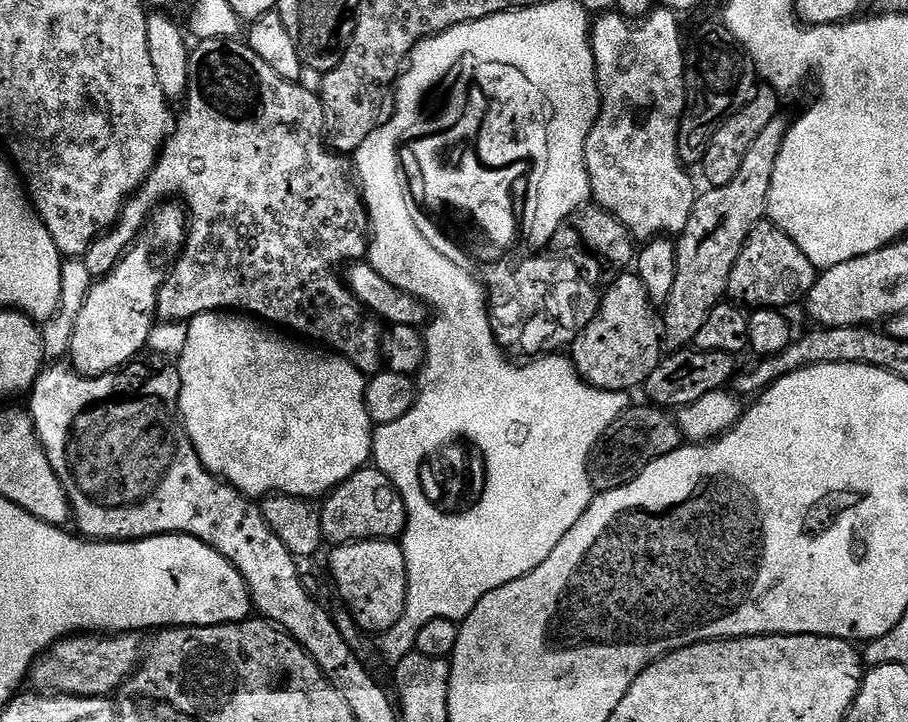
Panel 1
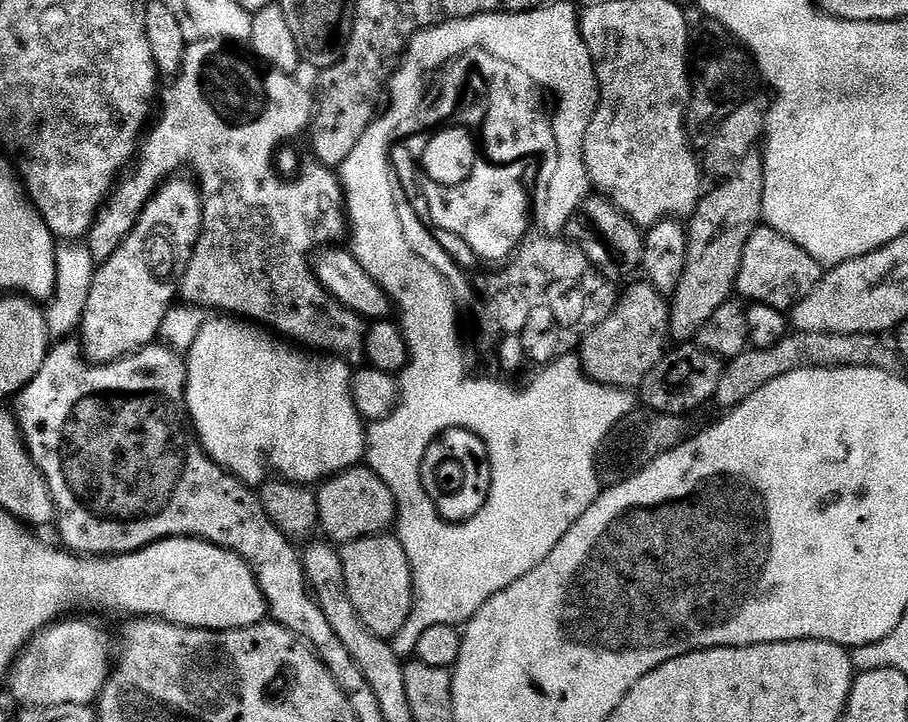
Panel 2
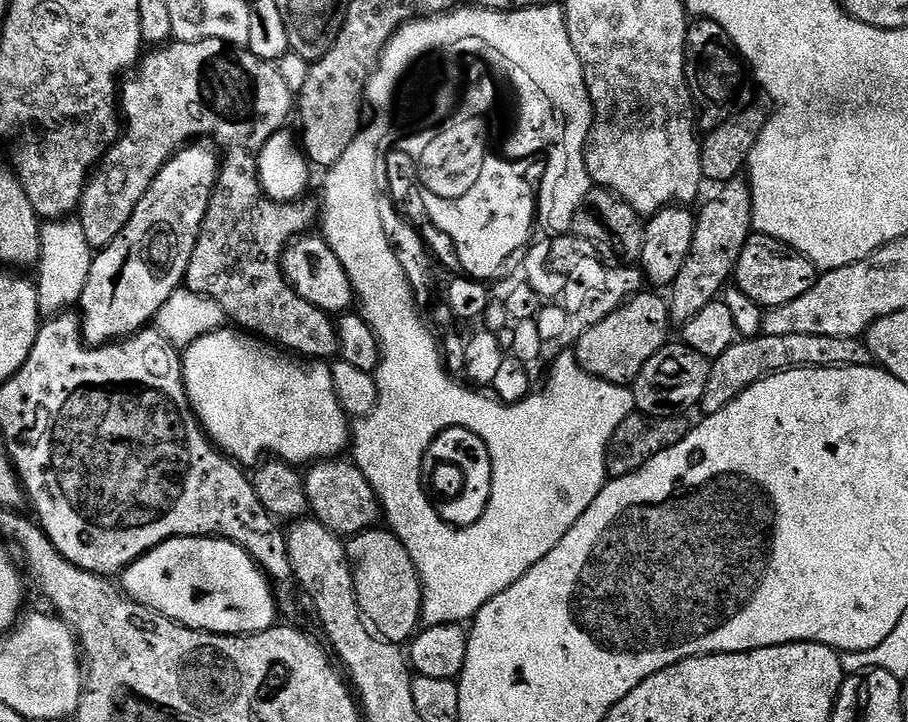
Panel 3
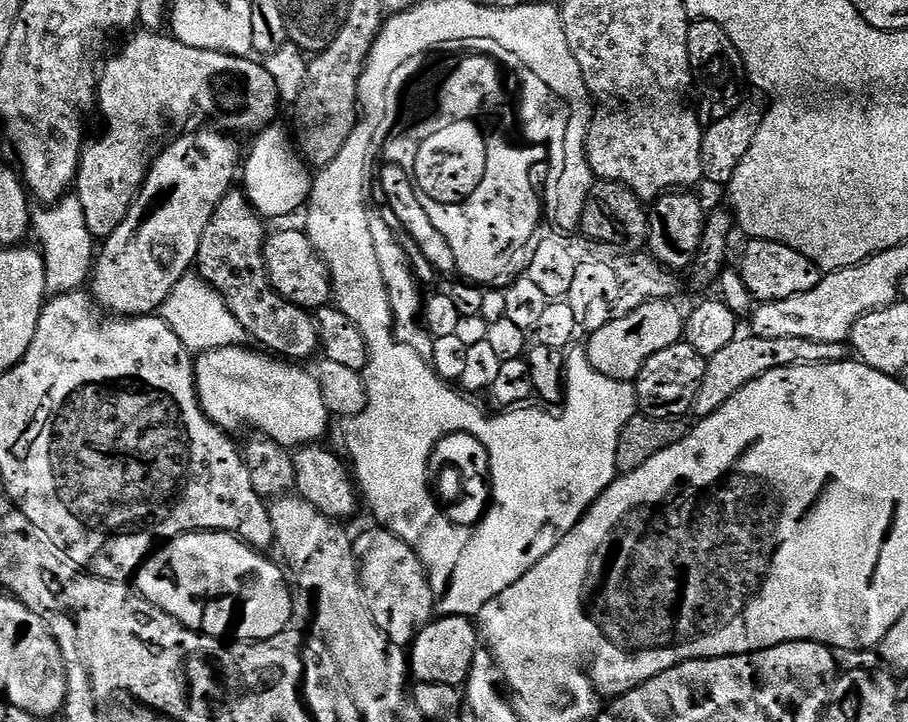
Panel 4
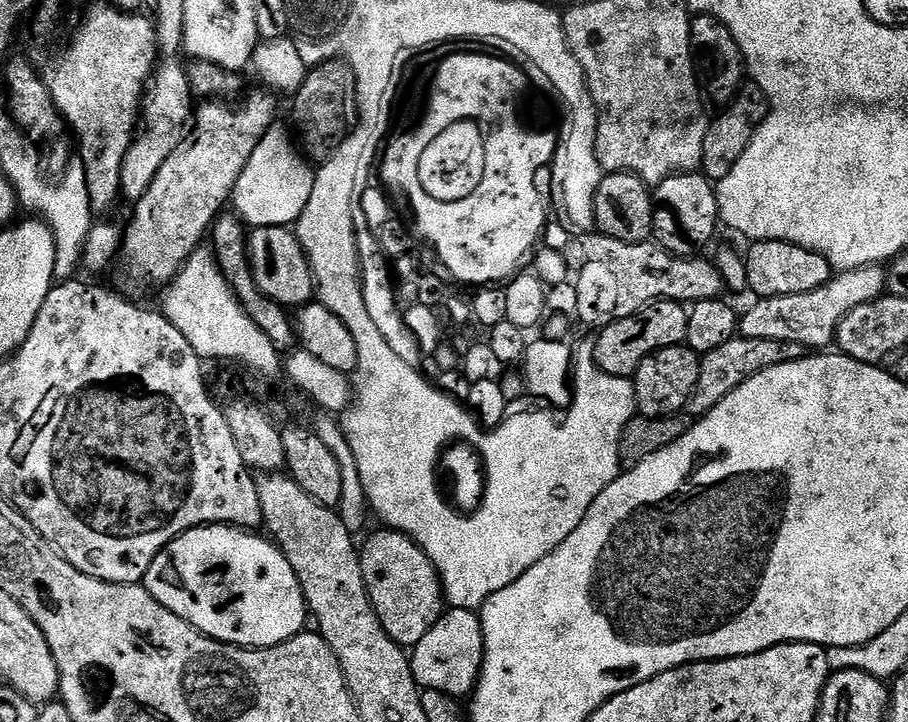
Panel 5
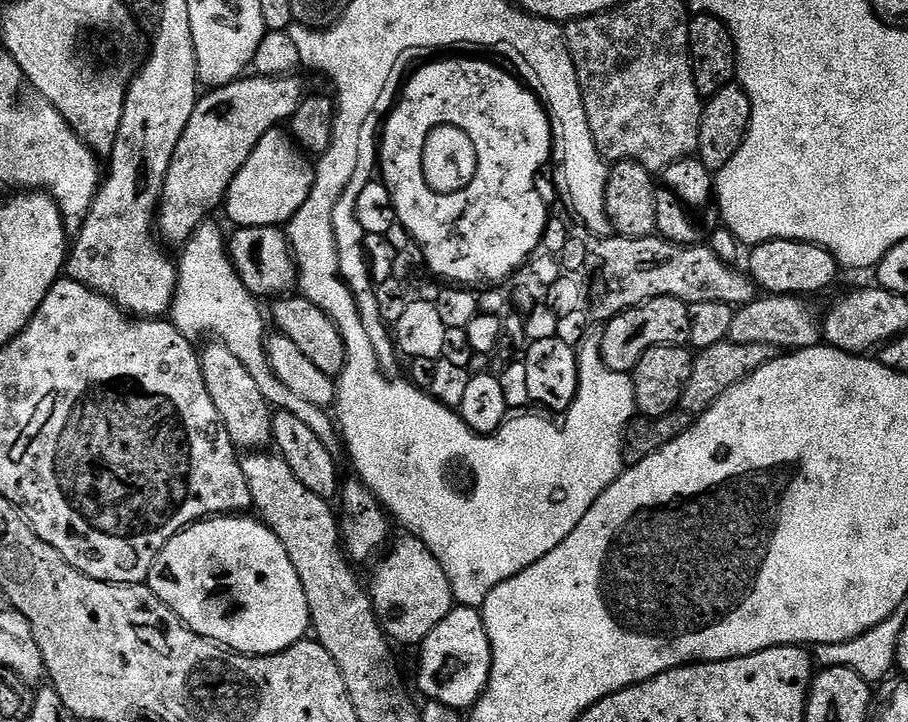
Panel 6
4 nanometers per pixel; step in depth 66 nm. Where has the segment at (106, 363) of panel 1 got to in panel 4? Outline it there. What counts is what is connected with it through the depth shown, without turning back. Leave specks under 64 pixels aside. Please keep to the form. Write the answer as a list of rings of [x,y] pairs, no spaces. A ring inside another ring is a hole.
[[[212,128],[188,132],[185,136],[178,137],[165,152],[163,149],[155,157],[144,186],[130,206],[126,218],[118,230],[114,230],[114,234],[103,241],[104,249],[101,252],[99,249],[94,260],[90,291],[105,313],[116,318],[153,315],[166,302],[170,290],[174,290],[176,283],[189,275],[195,265],[202,234],[214,210],[218,210],[218,202],[222,202],[227,192],[233,191],[235,184],[232,183],[235,180],[237,183],[242,168],[242,152],[240,156],[239,146],[228,137],[231,135]]]

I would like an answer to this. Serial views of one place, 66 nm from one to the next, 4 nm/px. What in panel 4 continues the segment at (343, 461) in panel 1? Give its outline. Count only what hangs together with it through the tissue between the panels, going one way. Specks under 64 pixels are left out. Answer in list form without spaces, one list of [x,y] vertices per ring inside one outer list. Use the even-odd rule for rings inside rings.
[[[248,346],[219,348],[213,352],[205,352],[195,361],[196,395],[200,397],[200,406],[204,413],[218,427],[229,434],[236,434],[239,428],[256,428],[261,436],[269,436],[274,442],[285,446],[312,446],[328,432],[330,413],[326,398],[322,394],[322,386],[311,371],[308,372],[296,362],[277,358],[263,351],[251,352]]]

